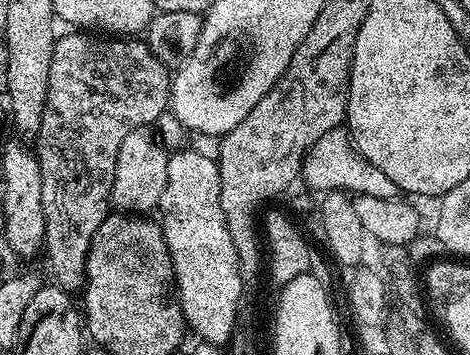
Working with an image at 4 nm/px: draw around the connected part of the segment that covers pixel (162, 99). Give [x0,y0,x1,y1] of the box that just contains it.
[36,33,172,293]

